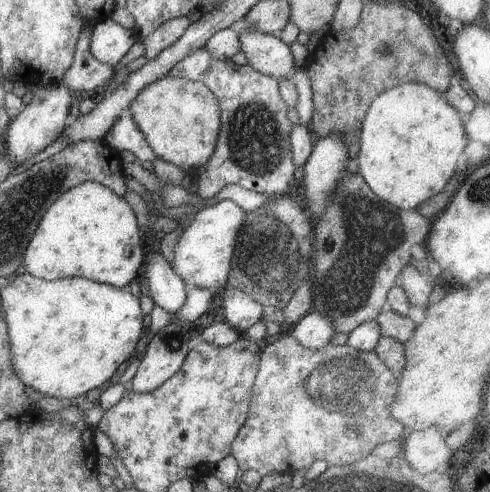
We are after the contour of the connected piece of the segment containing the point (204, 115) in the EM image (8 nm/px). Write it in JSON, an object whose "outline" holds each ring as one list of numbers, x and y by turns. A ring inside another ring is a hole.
{"outline":[[166,76,147,85,130,104,127,114,136,122,138,129,143,132,144,139,157,158,177,165,186,174,194,174,206,165,215,152,221,130,220,112,219,101,208,88,204,87,204,84]]}

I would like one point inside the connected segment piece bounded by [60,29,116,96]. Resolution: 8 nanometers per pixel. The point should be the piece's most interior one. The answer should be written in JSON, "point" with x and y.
{"point":[86,73]}

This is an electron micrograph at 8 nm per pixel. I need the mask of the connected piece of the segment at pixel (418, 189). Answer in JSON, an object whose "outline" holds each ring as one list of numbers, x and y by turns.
{"outline":[[406,82,376,96,367,109,356,156,358,174,383,202,403,210,416,209,426,200,436,197,462,167,470,151,468,144,460,113,445,102,444,95,427,85]]}

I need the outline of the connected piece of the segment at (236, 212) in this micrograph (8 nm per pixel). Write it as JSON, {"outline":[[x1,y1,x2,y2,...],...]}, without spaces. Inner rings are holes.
{"outline":[[223,199,214,206,199,210,188,228,183,229,174,248,171,268,187,289,200,288,210,290,214,294,226,288,236,236,242,229,245,214,246,212,233,201]]}

